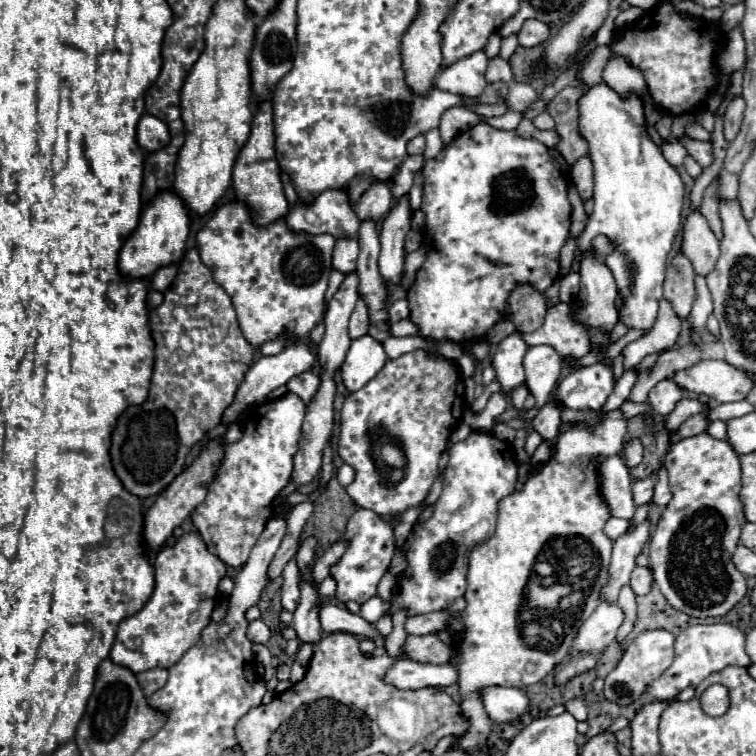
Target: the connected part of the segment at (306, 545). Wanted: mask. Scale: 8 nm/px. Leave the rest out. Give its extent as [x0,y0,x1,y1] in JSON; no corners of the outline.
[295,535,317,571]

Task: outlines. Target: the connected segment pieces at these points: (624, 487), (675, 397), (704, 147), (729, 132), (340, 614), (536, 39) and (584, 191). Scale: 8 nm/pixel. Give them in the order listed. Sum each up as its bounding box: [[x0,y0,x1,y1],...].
[[599,455,635,519],[648,379,683,415],[679,135,713,167],[725,97,745,137],[321,603,381,639],[517,19,549,47],[569,157,593,199]]

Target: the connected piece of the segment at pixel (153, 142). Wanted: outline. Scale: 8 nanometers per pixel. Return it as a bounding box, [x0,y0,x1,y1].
[137,113,169,153]

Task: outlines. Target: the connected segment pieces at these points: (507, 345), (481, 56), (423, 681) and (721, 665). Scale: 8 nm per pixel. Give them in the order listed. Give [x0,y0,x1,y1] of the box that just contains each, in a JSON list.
[[493,331,527,393],[435,51,487,97],[385,657,457,691],[647,623,751,701]]

